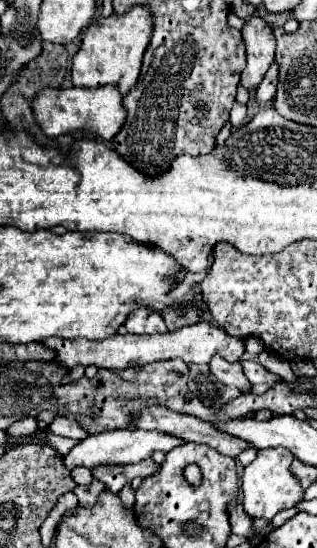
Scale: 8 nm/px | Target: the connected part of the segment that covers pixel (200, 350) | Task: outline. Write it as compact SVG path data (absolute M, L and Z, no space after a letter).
M200 321L194 325L186 325L182 329L176 331L168 331L162 335L114 335L102 341L88 341L88 339L56 339L50 337L48 341L44 341L44 345L48 345L50 349L58 351L56 361L60 361L60 365L68 365L68 369L76 367L76 365L96 365L96 367L104 367L110 371L118 371L118 369L136 369L140 365L148 365L154 361L164 361L164 359L174 359L180 357L186 363L210 363L210 359L214 355L234 363L240 361L244 355L244 341L238 337L232 337L228 333L224 333L224 329L210 325L208 321Z

